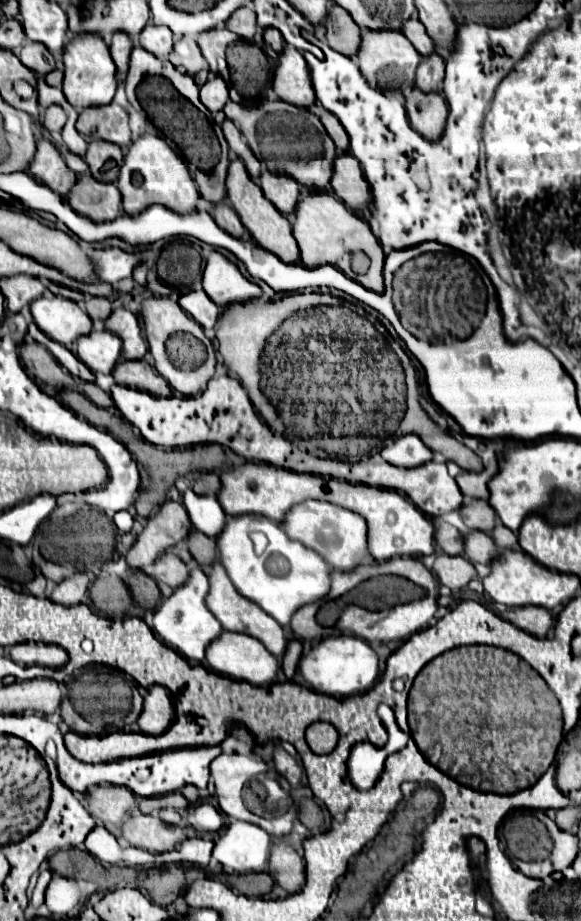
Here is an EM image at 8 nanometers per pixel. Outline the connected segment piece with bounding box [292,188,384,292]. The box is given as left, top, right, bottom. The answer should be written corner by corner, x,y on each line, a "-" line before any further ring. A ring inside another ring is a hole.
302,188
298,204
292,212
292,226
294,226
294,238
300,248
300,260
304,266
322,266
322,264
332,264
340,268
346,276
352,280
358,280
362,286
374,292
384,290
382,282
382,266
384,266
384,252
376,236
372,234
370,226
354,214
342,200
334,198
332,194
326,192
314,192
312,188
-
352,250
364,250
370,256
370,268
366,274
354,274
350,270
350,252

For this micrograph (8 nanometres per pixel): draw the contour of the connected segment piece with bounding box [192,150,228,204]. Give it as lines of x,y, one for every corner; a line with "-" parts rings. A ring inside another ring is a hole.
226,150
222,152
222,162
218,162
218,166
214,166
214,170
210,170
210,174
202,174
202,170
194,170
194,180
198,184
200,196
212,204
222,202
226,198
226,168
228,168
228,154

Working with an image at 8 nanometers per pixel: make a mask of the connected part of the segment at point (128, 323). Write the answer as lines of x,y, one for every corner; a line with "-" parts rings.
116,308
106,318
106,330
114,332
122,340
122,358
124,360
142,360
144,358
146,340
142,336
138,318
130,310

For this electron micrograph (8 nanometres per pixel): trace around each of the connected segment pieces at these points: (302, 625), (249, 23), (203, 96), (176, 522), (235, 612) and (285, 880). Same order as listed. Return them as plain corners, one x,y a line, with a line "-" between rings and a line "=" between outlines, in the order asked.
312,602
310,606
302,606
302,610
294,612
294,618
290,620
290,626
296,636
300,638
318,638
318,624
316,624
316,610
318,602
=
242,6
242,10
234,10
234,16
230,16
226,20
226,28
242,38
252,40
254,32
256,32
256,14
252,8
=
210,78
200,86
200,100
210,112
220,112
228,100
228,86
222,78
=
164,502
160,510
148,518
146,528
136,536
136,542
126,556
128,564
140,570
146,564
152,564
166,548
176,546
186,534
186,520
188,512
180,502
=
218,560
208,566
208,580
210,580
210,594
206,596
206,606
210,606
210,612
220,620
222,628
230,630
230,632
242,632
242,634
248,634
252,638
258,638
266,646
268,652
272,652
276,658
280,658
286,650
286,636
284,636
282,626
272,616
268,616
258,604
244,598
236,590
236,586
230,582
224,566
=
278,842
270,852
270,876
290,894
304,886
304,860
296,856
294,848
286,842

